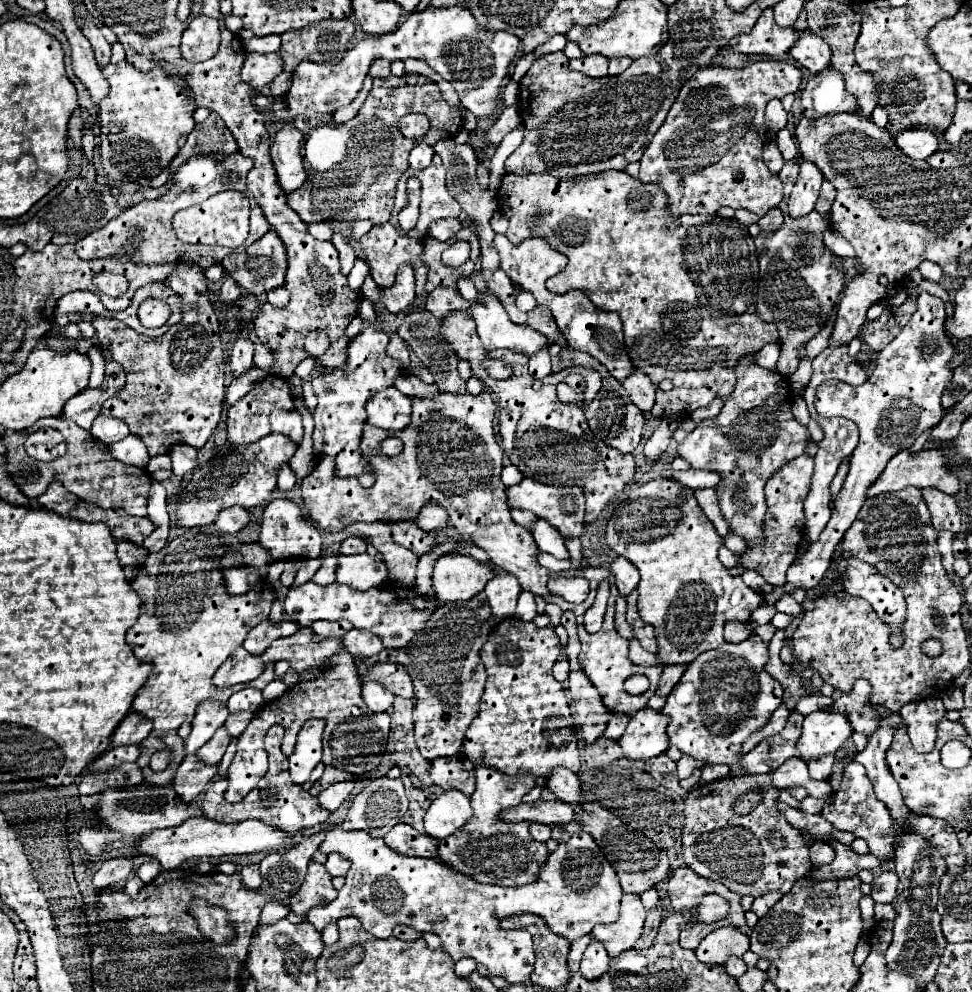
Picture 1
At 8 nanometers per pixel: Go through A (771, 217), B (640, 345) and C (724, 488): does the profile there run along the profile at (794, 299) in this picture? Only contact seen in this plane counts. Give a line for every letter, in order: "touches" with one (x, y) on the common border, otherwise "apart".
A: touches (774, 230)
B: touches (757, 295)
C: touches (780, 373)

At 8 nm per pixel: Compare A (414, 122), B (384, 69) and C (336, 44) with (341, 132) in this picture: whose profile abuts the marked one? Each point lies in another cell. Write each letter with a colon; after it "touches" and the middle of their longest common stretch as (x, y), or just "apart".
A: touches (409, 113)
B: touches (381, 76)
C: apart

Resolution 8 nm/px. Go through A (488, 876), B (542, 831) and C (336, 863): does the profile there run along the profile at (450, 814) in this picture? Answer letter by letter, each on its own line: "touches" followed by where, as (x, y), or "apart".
A: touches (460, 827)
B: apart
C: apart

